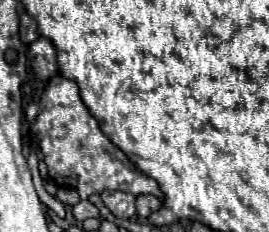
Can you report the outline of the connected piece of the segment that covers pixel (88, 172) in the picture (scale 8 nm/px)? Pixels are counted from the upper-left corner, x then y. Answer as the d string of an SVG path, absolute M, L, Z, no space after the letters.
M53 76L39 98L39 114L30 126L30 131L43 152L49 176L65 188L75 188L81 200L91 194L101 194L103 190L121 190L139 194L153 194L163 200L157 182L143 172L139 172L129 158L99 130L97 120L89 114L87 106L79 96L79 88L73 80L63 76Z

